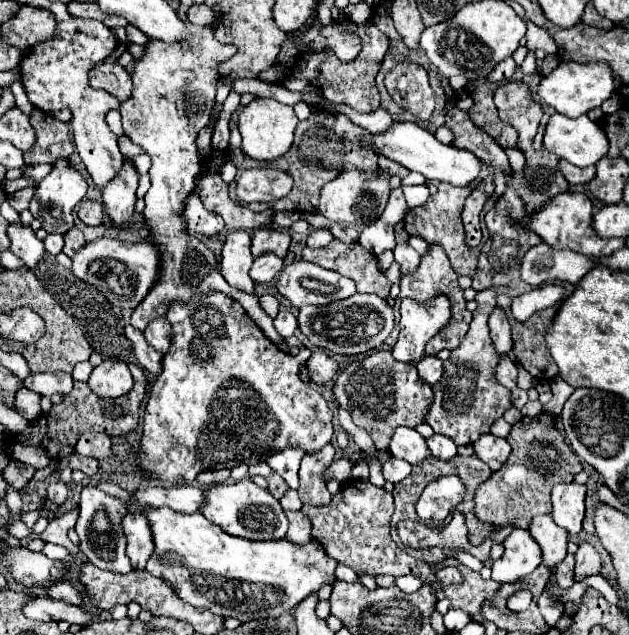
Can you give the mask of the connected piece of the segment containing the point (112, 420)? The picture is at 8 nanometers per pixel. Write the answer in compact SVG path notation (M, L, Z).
M130 364L130 370L134 376L134 388L120 400L102 400L94 396L94 392L90 392L86 382L74 382L72 392L66 394L60 404L54 404L50 414L42 414L42 418L30 426L32 438L30 440L18 438L18 440L30 446L42 446L50 458L64 458L72 454L74 444L78 442L82 432L94 430L94 432L104 432L108 436L124 436L132 432L138 426L140 404L146 396L146 376L144 370L136 364Z

